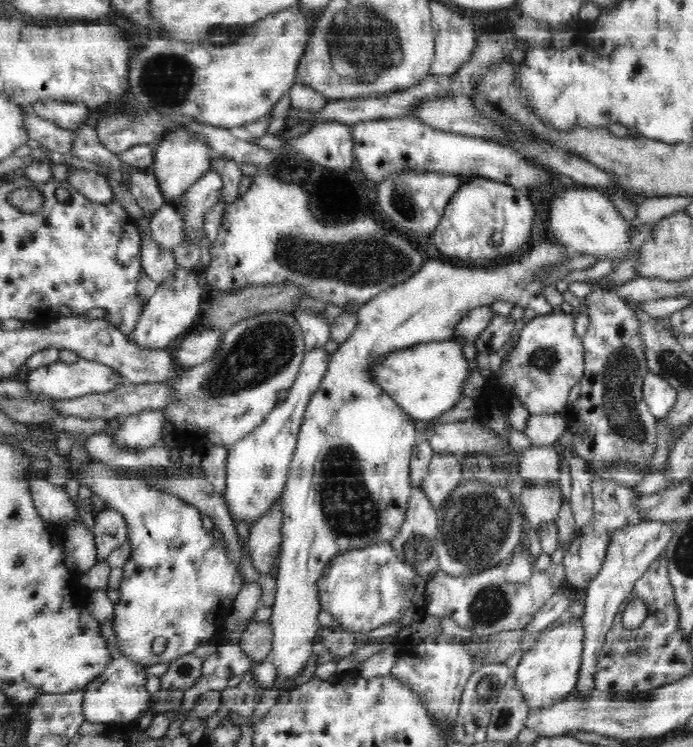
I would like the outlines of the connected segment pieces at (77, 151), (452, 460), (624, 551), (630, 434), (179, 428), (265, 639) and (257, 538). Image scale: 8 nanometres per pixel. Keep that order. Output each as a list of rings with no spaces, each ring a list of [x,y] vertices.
[[[91,124],[74,129],[73,150],[70,152],[78,160],[92,161],[105,168],[122,173],[122,182],[128,181],[128,168],[121,162],[118,155],[110,152],[98,138],[95,127]]]
[[[434,453],[428,464],[428,474],[420,489],[430,499],[432,507],[440,507],[450,493],[463,481],[461,458],[452,454]]]
[[[644,522],[612,530],[610,544],[606,550],[606,558],[598,574],[594,575],[585,590],[585,611],[581,617],[582,626],[585,627],[584,652],[582,652],[580,677],[573,690],[594,690],[594,674],[598,670],[598,656],[602,651],[606,634],[612,626],[614,618],[617,617],[623,602],[631,595],[635,582],[648,570],[648,567],[662,553],[665,552],[670,538],[672,528],[677,522]]]
[[[593,285],[593,289],[585,298],[589,326],[582,337],[583,350],[585,351],[585,367],[582,380],[574,386],[569,394],[567,406],[560,413],[567,421],[566,426],[572,428],[574,436],[582,436],[576,440],[576,450],[580,458],[592,462],[602,460],[608,462],[612,458],[622,458],[636,462],[636,466],[644,466],[648,458],[652,458],[657,447],[658,430],[657,420],[645,404],[643,396],[643,383],[649,373],[645,359],[644,342],[641,341],[640,322],[634,310],[634,304],[622,301],[614,290],[608,287]]]
[[[268,311],[247,316],[233,324],[223,332],[220,346],[211,359],[182,367],[182,374],[168,385],[174,393],[174,400],[160,412],[174,428],[174,441],[178,446],[192,448],[200,455],[206,454],[210,445],[230,450],[238,440],[248,437],[266,420],[279,403],[278,394],[282,390],[293,388],[301,372],[305,352],[304,335],[293,312]]]
[[[264,620],[248,623],[246,630],[236,642],[241,646],[245,656],[259,664],[268,660],[272,641],[273,628],[269,621]]]
[[[276,499],[274,506],[250,528],[248,535],[249,554],[254,568],[263,576],[270,574],[275,554],[280,550],[282,538],[282,501]]]

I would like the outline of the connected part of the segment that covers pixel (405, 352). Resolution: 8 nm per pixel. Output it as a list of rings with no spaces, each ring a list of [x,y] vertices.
[[[453,338],[415,344],[380,357],[372,366],[372,381],[414,420],[431,422],[448,412],[462,393],[470,368],[461,343]]]

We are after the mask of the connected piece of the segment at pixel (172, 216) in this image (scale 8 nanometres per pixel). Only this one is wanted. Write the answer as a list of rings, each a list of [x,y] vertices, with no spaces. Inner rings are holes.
[[[177,202],[164,203],[150,218],[149,228],[154,241],[164,249],[172,251],[184,240],[186,221]]]

